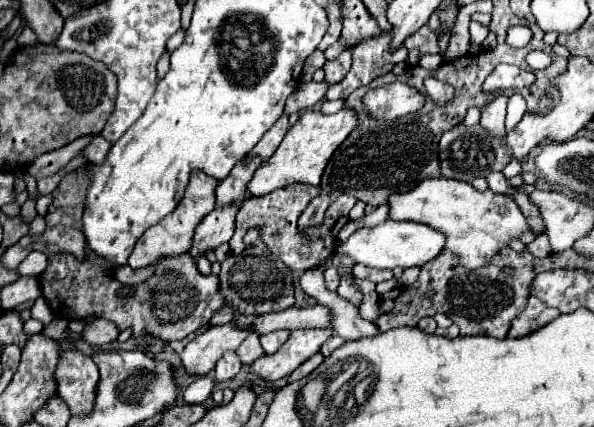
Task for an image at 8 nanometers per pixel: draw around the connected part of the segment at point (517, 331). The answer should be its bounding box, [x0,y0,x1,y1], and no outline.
[507,297,559,339]

